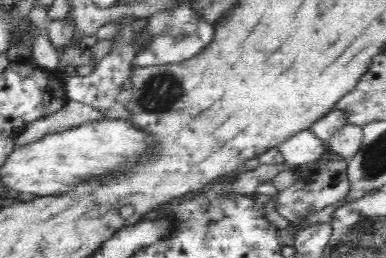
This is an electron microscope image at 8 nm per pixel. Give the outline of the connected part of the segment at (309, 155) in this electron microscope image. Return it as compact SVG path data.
M311 130L300 131L292 135L278 147L284 161L290 166L299 166L317 161L325 153L325 143Z

